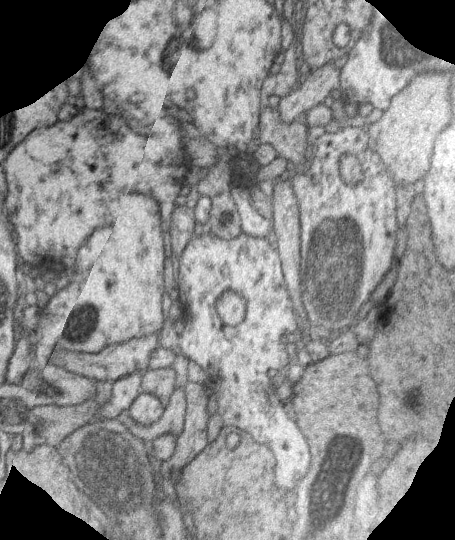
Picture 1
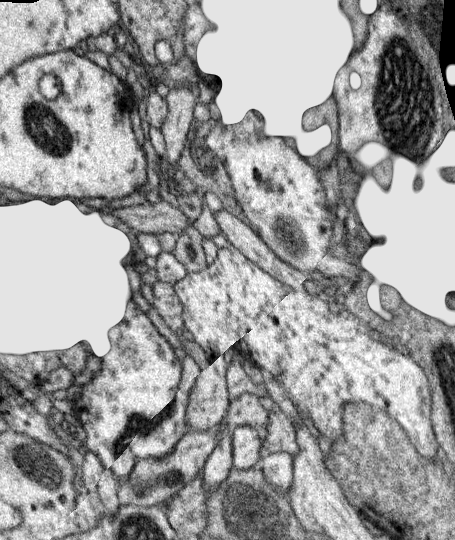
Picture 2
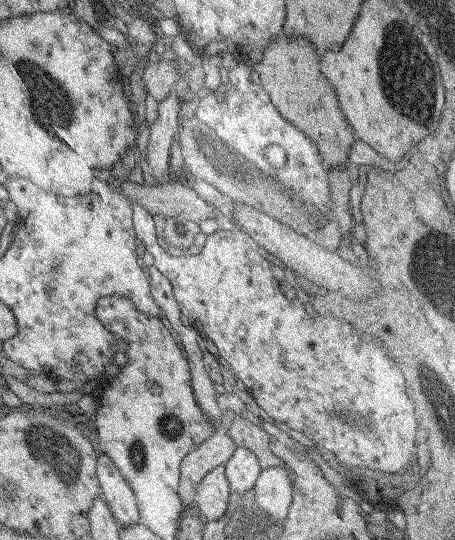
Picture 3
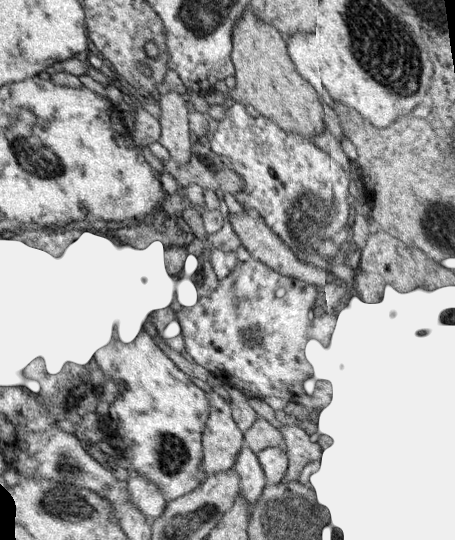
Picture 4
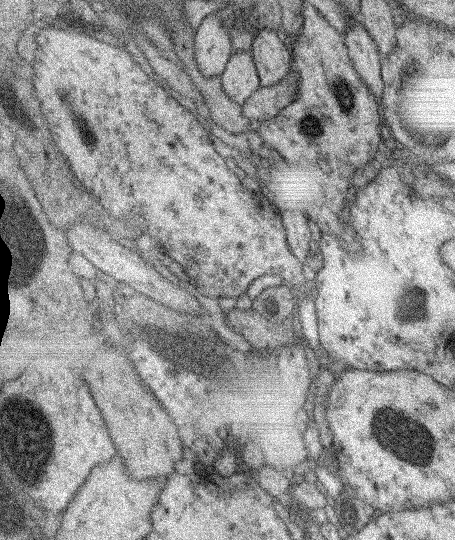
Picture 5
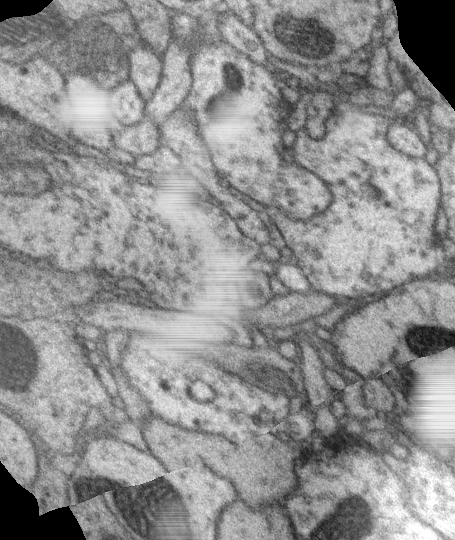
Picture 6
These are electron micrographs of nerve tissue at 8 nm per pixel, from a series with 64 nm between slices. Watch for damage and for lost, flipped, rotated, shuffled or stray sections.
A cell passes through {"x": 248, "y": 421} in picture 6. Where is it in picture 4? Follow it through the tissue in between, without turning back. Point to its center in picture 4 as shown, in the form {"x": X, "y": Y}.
{"x": 295, "y": 186}

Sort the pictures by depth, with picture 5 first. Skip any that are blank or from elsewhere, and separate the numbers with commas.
5, 3, 6, 2, 4, 1

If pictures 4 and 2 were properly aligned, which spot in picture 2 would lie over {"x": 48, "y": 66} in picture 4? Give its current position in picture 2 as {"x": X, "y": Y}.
{"x": 82, "y": 41}

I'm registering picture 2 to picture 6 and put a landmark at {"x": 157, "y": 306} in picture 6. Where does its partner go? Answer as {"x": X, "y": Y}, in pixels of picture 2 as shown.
{"x": 273, "y": 278}

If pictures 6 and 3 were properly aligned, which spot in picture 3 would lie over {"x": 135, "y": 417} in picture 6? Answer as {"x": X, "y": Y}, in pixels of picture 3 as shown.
{"x": 347, "y": 159}

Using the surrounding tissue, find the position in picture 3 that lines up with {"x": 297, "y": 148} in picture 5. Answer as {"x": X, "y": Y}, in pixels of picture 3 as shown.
{"x": 184, "y": 404}

